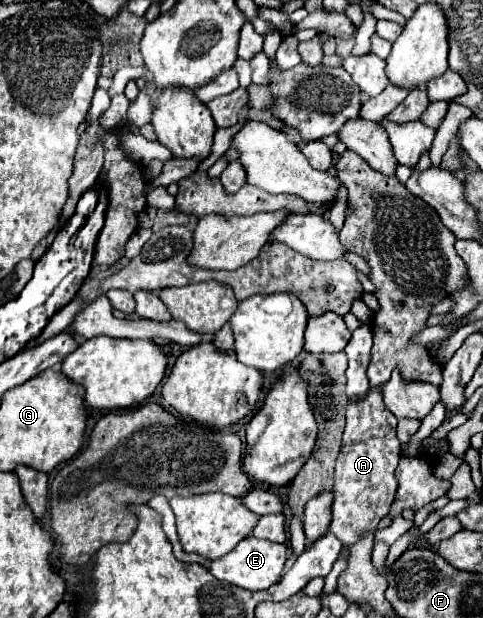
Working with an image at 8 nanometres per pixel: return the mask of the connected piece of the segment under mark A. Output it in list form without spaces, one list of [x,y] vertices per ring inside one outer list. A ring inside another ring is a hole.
[[[372,387],[364,401],[348,405],[342,451],[334,467],[334,503],[330,531],[344,545],[354,545],[362,539],[364,533],[374,533],[380,519],[388,515],[396,493],[394,469],[398,459],[400,441],[396,437],[396,417],[384,407],[380,389]]]

